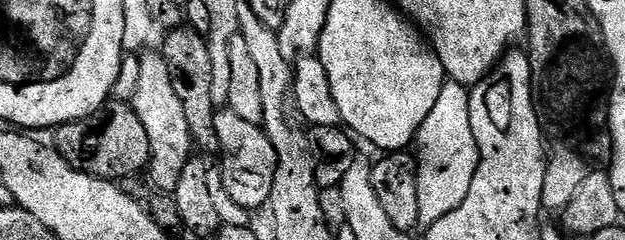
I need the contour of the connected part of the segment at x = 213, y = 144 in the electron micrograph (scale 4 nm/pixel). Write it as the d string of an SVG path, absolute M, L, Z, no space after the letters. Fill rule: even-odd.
M180 26L168 31L161 45L169 74L173 78L173 90L185 106L185 118L189 118L189 130L194 147L200 153L218 153L220 151L219 135L215 125L217 105L213 102L213 58L209 58L209 46L200 32ZM200 148L200 150L199 150Z

